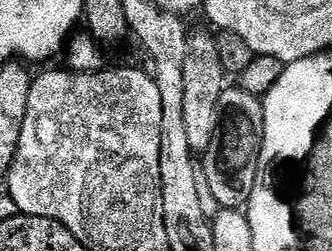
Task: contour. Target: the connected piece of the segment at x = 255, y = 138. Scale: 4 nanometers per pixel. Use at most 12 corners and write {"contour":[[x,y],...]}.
{"contour":[[219,95],[203,154],[222,209],[244,210],[265,142],[262,98]]}

